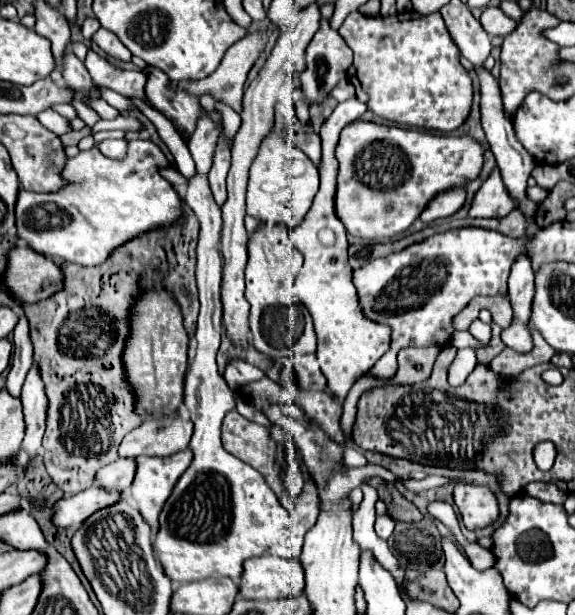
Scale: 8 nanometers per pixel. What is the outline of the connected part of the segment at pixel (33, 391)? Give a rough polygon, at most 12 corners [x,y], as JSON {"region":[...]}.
{"region":[[37,363],[21,389],[25,439],[21,447],[35,457],[41,449],[49,409]]}

